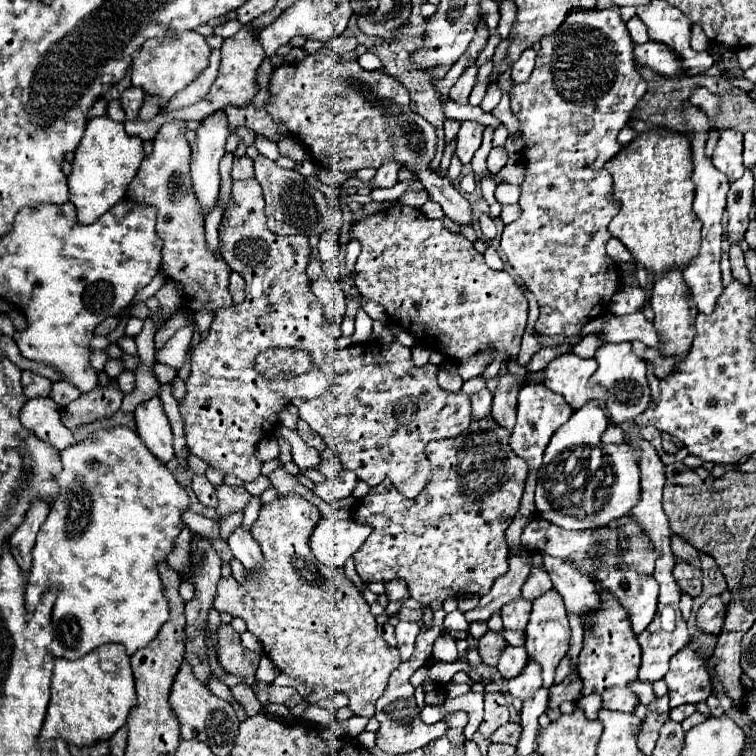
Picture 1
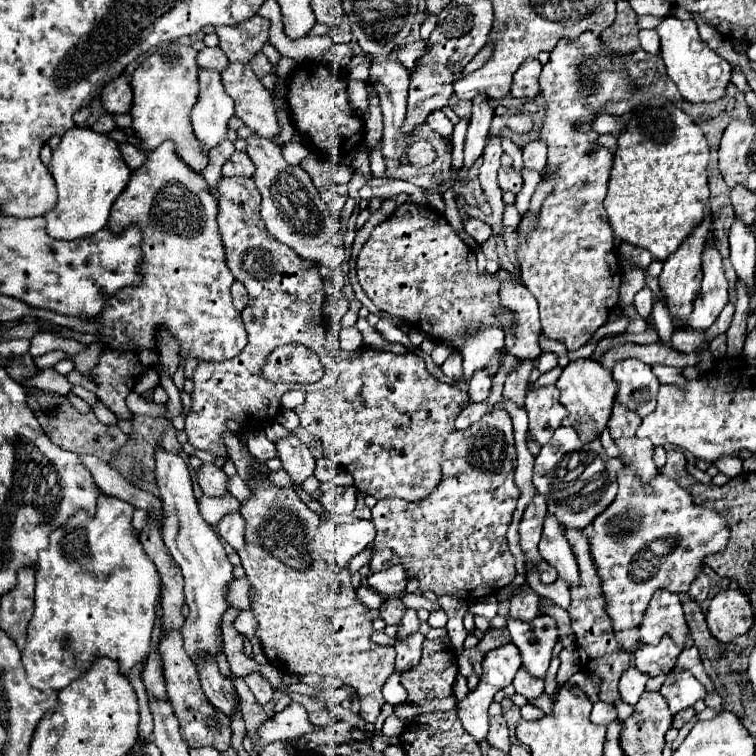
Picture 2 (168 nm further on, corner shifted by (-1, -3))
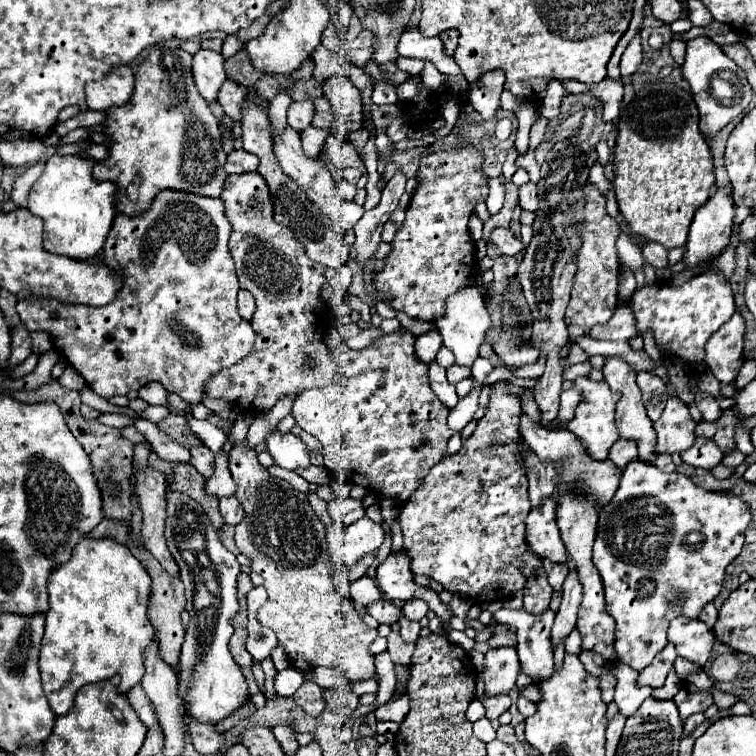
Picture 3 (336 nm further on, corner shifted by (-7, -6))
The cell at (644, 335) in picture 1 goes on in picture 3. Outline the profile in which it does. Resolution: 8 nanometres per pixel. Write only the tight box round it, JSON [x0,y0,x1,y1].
[705,311,745,385]

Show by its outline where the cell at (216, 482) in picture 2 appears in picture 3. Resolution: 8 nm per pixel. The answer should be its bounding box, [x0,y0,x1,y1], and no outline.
[189,445,215,479]

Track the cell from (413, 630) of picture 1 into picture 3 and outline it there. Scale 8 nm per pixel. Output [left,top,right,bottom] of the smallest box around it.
[403,599,429,621]

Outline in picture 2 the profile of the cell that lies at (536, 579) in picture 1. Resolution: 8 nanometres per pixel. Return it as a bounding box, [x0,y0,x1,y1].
[537,560,557,586]

